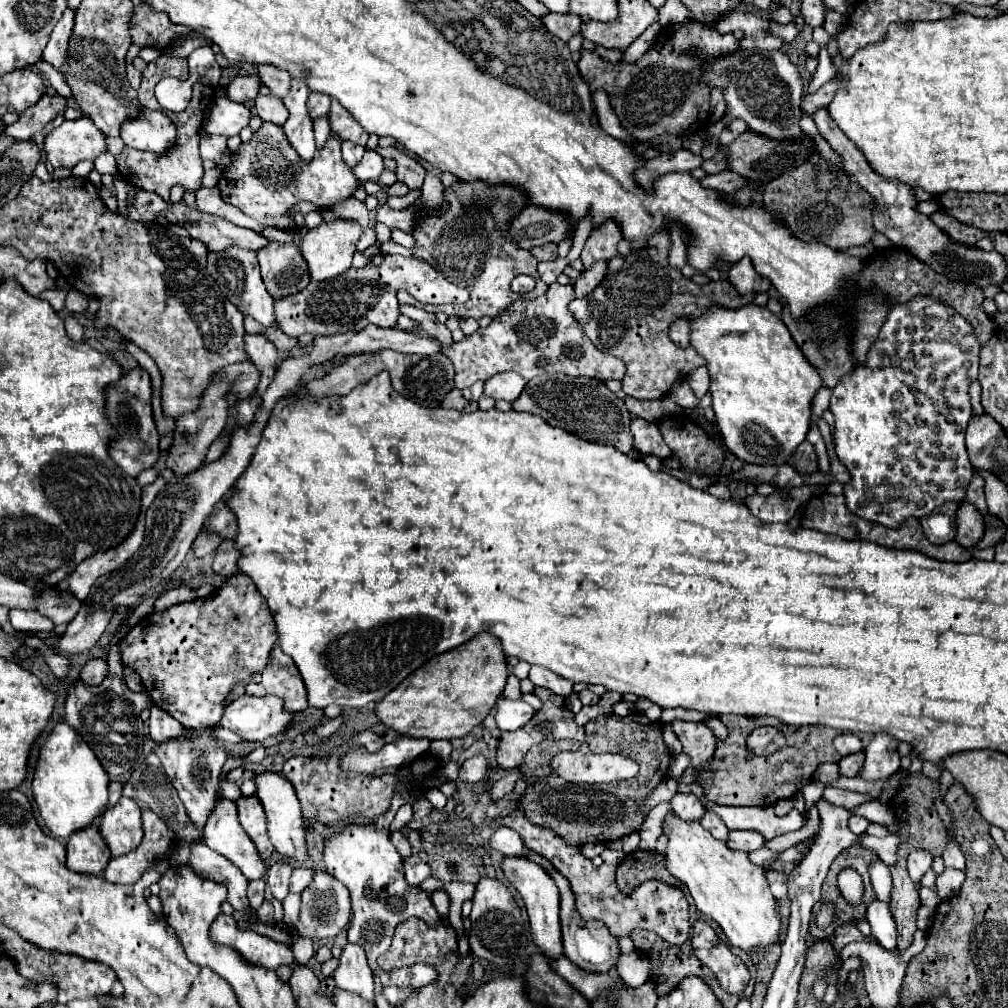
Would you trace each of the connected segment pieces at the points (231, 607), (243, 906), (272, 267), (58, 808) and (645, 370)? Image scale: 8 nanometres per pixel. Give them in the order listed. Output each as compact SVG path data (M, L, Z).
M237 573L226 579L214 595L206 599L196 599L190 603L172 605L162 613L150 613L138 625L134 625L120 641L122 663L132 667L142 677L146 693L152 697L154 705L162 707L184 727L202 729L220 721L224 713L224 697L236 681L250 683L250 675L260 673L266 663L270 649L278 641L276 623L268 609L266 599L256 591L254 581L244 573Z
M196 843L192 847L188 865L198 875L202 875L206 879L214 879L218 883L224 883L228 887L228 901L236 911L252 911L248 905L248 899L246 899L248 879L226 857L222 857L214 849L206 847L206 843Z
M270 241L258 251L264 285L274 299L294 295L310 283L308 267L298 245Z
M58 723L40 751L42 753L32 781L34 801L50 833L56 839L66 841L70 835L90 827L94 819L108 809L110 779L92 749L68 723Z
M662 231L648 241L646 249L632 251L628 257L612 257L604 281L588 297L574 299L568 307L588 339L602 353L614 355L626 363L622 391L636 399L660 399L690 371L706 365L706 359L702 359L694 347L682 349L670 339L670 325L676 319L694 321L710 311L710 307L720 305L726 309L738 309L754 299L754 295L738 295L726 279L696 285L682 277L680 269L668 265L668 251L670 235Z

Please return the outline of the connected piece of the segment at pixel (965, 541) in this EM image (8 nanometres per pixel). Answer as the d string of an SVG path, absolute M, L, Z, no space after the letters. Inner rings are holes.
M962 503L958 509L958 519L956 519L956 541L962 547L972 547L984 537L984 517L978 515L978 511L970 503Z

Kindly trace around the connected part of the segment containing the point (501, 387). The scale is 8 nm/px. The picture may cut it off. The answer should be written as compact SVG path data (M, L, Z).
M508 371L508 373L500 373L494 375L494 379L486 381L484 387L484 395L492 397L492 399L504 399L508 403L514 403L514 399L518 399L518 395L524 391L526 381L522 379L522 375Z

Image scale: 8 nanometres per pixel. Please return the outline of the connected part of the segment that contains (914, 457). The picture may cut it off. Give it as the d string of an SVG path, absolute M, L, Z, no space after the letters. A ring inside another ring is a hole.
M914 297L908 303L896 303L892 307L888 319L884 321L884 325L880 329L878 341L868 351L866 365L864 367L856 365L856 369L850 375L842 377L840 383L832 389L832 397L830 397L830 411L834 413L834 419L836 419L836 455L838 455L840 463L852 475L850 483L844 485L844 497L846 497L848 509L854 515L858 515L862 519L868 519L872 523L886 525L890 529L898 529L898 527L902 527L902 521L910 515L924 517L924 515L932 513L936 507L942 507L946 501L958 501L958 503L964 501L966 489L968 489L970 479L974 475L974 469L968 463L968 453L966 453L966 447L964 447L964 431L966 431L968 419L972 415L972 407L970 407L970 399L968 399L968 387L978 377L978 353L980 353L980 345L978 345L978 341L972 333L972 327L954 309L934 301L930 297Z

